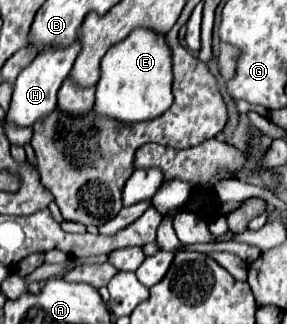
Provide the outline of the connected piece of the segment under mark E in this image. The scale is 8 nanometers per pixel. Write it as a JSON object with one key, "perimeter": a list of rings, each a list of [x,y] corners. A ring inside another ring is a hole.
{"perimeter":[[[139,29],[117,45],[113,45],[101,59],[101,75],[95,85],[95,119],[115,119],[119,123],[139,123],[163,115],[171,103],[171,51],[163,35]]]}

